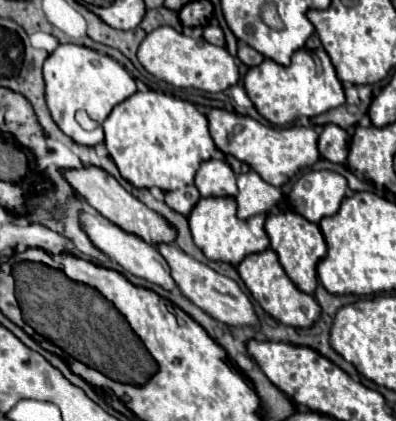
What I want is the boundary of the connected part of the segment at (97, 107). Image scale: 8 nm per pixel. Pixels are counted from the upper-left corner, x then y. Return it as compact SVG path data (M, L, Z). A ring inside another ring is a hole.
M59 44L57 50L53 50L43 64L43 78L47 106L51 110L55 124L59 124L59 128L75 142L85 146L95 146L103 142L101 122L109 116L113 106L127 100L137 90L133 76L117 60L79 44ZM81 108L87 110L89 118L99 124L95 130L87 132L75 120L75 112Z

